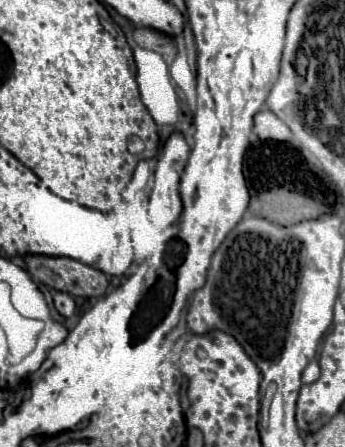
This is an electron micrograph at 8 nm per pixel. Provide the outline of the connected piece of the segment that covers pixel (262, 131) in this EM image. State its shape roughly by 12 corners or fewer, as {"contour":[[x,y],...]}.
{"contour":[[271,110],[255,114],[259,140],[291,142],[291,130]]}

